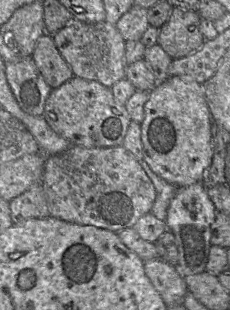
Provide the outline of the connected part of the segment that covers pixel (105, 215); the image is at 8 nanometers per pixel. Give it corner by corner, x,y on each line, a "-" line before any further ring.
71,145
66,151
47,156
42,173
42,188
50,217
79,225
92,225
113,232
133,228
137,220
151,213
155,188
138,160
123,146
85,148

